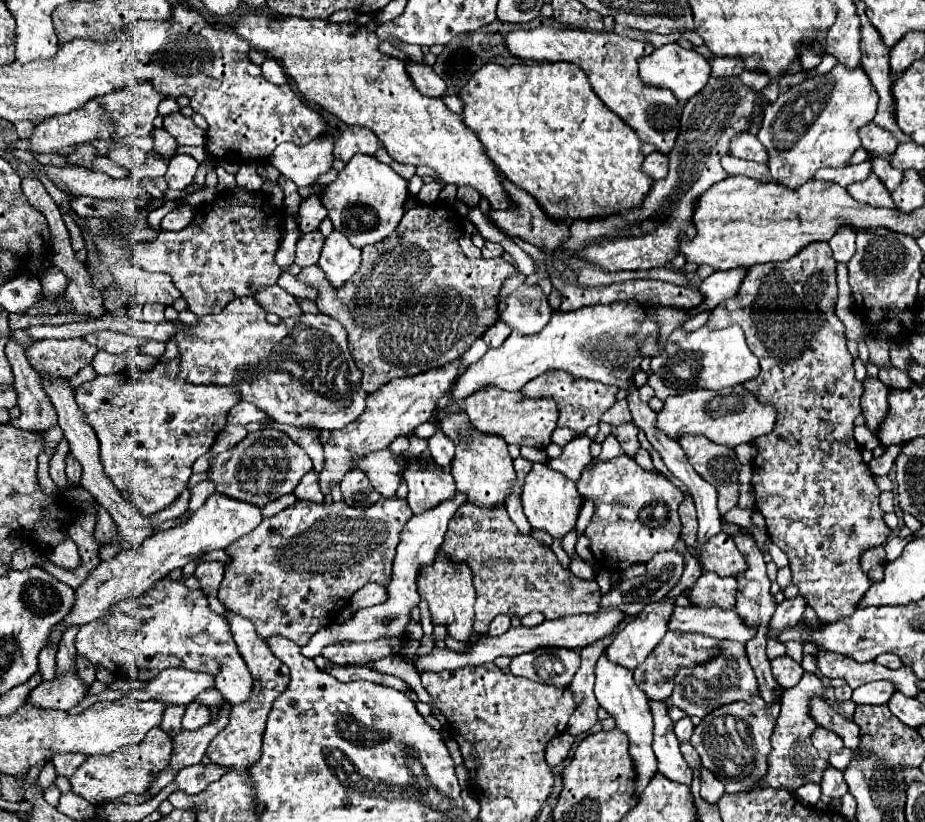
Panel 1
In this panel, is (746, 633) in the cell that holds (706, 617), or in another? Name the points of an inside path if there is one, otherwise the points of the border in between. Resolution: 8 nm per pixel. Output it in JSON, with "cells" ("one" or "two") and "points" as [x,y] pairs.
{"cells":"one","points":[[724,618]]}

